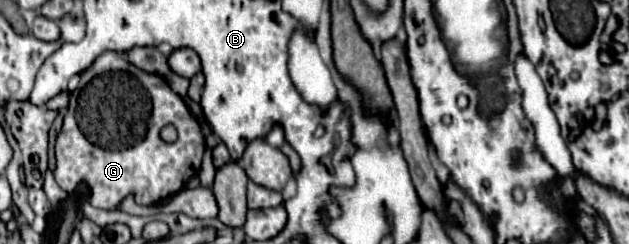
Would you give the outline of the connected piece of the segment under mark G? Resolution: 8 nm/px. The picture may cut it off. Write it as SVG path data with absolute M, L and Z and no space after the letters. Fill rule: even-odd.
M106 51L102 53L90 69L84 71L84 83L72 93L70 109L64 115L62 131L56 139L56 183L64 191L74 191L78 183L88 183L94 201L90 201L98 209L116 211L122 199L134 193L138 205L154 205L172 195L176 195L188 183L188 161L190 161L190 177L200 171L200 161L204 153L204 137L198 121L188 113L180 95L168 87L168 83L158 75L146 75L142 69L134 69L134 65L124 59L120 53ZM164 125L176 125L178 139L176 143L164 143L160 139L160 129Z

